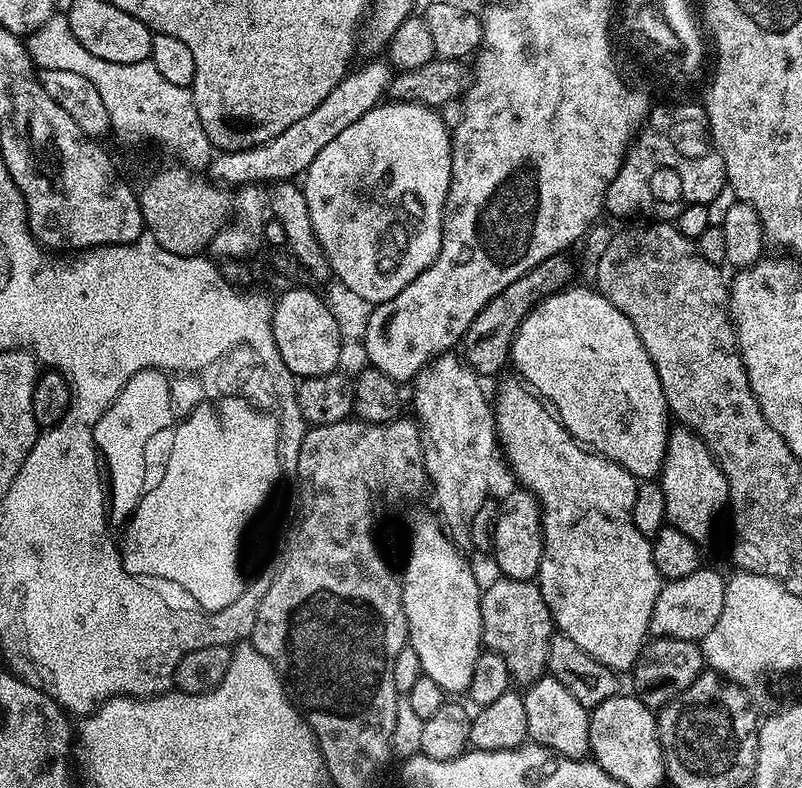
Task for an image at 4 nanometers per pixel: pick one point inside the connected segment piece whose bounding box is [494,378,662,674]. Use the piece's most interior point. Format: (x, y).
(597, 576)

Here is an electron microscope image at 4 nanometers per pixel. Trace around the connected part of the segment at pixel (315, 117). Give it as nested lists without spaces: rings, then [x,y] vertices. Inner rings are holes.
[[[372,58],[364,63],[368,64],[362,65],[361,68],[353,67],[348,75],[342,78],[342,82],[338,82],[338,86],[334,86],[334,90],[330,90],[330,94],[326,94],[326,98],[322,98],[322,102],[318,102],[318,106],[314,110],[310,110],[310,114],[306,114],[306,118],[298,118],[298,122],[294,122],[294,126],[282,130],[282,134],[278,134],[278,138],[270,138],[270,142],[262,142],[256,148],[243,148],[237,152],[221,151],[219,154],[213,155],[206,169],[207,179],[217,186],[228,186],[224,184],[241,186],[253,182],[265,182],[264,180],[268,180],[267,182],[292,182],[303,177],[304,173],[308,171],[308,167],[314,162],[314,158],[318,158],[322,146],[334,142],[334,138],[338,138],[338,134],[342,134],[342,130],[346,130],[346,126],[354,126],[354,122],[358,122],[358,118],[362,118],[362,114],[375,108],[387,95],[394,75],[392,65],[384,58]]]

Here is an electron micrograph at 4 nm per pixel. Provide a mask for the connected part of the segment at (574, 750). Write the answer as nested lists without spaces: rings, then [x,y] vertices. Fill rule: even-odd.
[[[545,674],[533,684],[527,685],[523,698],[531,743],[541,744],[543,748],[549,748],[569,760],[579,760],[589,755],[589,709],[584,708],[582,702],[578,702],[578,698],[574,698],[574,694],[570,694],[570,690],[562,686],[562,682],[558,682],[550,674]]]

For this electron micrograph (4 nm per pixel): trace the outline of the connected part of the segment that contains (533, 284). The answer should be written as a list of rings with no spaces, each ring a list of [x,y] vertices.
[[[561,254],[546,258],[546,262],[538,262],[538,266],[526,270],[522,278],[514,278],[514,282],[506,286],[506,290],[494,294],[494,298],[490,298],[490,302],[486,302],[482,310],[478,310],[474,322],[470,322],[470,326],[462,337],[462,349],[464,348],[462,358],[475,370],[477,376],[487,378],[495,372],[502,371],[504,364],[506,368],[510,360],[512,335],[515,334],[522,318],[530,314],[535,304],[573,283],[572,264],[567,260],[568,258],[567,255]]]

